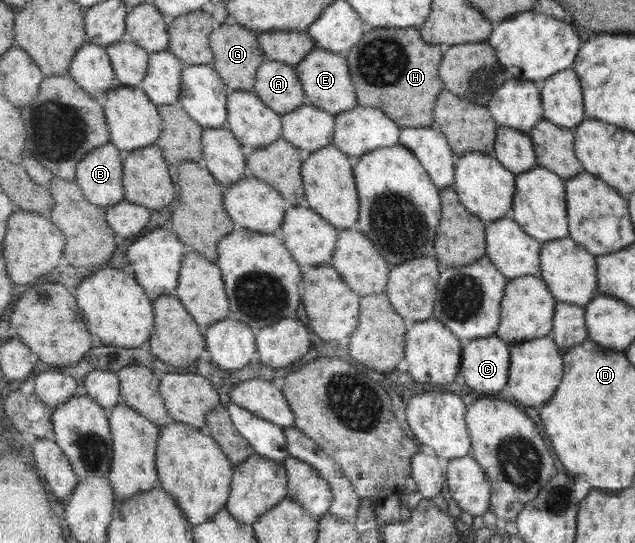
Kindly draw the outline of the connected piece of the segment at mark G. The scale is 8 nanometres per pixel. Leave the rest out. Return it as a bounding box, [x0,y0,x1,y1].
[212,24,268,91]

